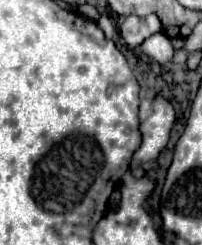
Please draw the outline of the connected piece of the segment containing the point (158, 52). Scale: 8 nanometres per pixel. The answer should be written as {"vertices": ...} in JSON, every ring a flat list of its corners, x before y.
{"vertices":[[162,32,160,34,152,34,148,40,144,40,142,52,150,60,156,60,158,64,166,64,166,62,170,62,174,58,174,46]]}

